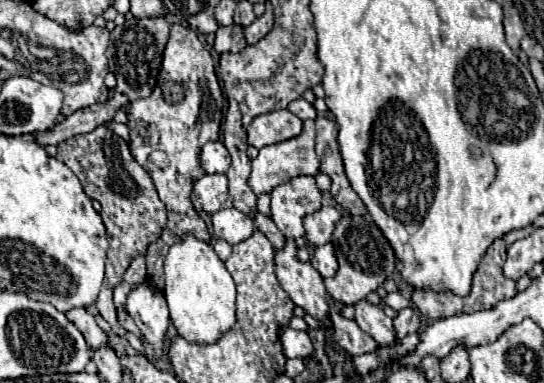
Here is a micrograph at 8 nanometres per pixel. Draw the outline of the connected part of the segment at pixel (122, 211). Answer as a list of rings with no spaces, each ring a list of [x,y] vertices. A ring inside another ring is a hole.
[[[97,126],[93,132],[79,134],[59,144],[57,160],[61,160],[73,170],[89,198],[101,202],[101,218],[109,234],[109,252],[105,262],[105,280],[97,298],[97,308],[99,314],[111,324],[111,328],[119,336],[123,336],[125,330],[119,326],[117,312],[113,306],[113,288],[121,282],[121,276],[125,274],[125,268],[129,268],[131,260],[145,254],[149,244],[153,244],[153,240],[161,236],[167,224],[165,204],[159,200],[147,170],[139,166],[137,160],[131,156],[129,144],[115,132],[109,132],[109,128],[105,126]]]

